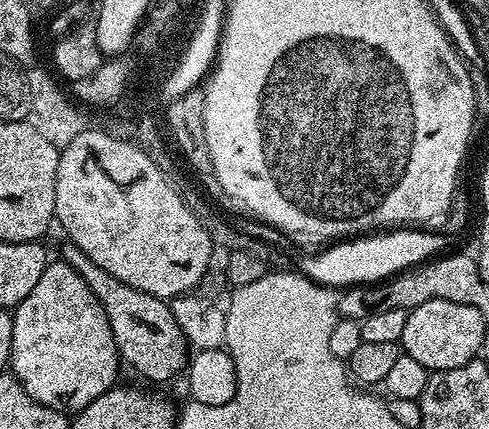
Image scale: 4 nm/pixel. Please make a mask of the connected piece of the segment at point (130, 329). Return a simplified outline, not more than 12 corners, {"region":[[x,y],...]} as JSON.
{"region":[[62,260],[102,303],[121,362],[148,381],[183,374],[190,344],[169,302]]}

